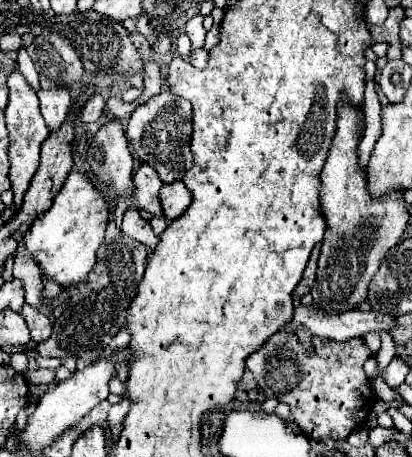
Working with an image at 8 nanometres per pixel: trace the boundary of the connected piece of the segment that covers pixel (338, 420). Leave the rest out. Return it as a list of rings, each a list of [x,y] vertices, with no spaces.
[[[280,328],[246,360],[246,368],[254,374],[268,398],[290,404],[294,422],[308,436],[314,440],[328,436],[332,440],[344,440],[368,416],[374,404],[372,386],[362,368],[372,352],[362,338],[336,342],[312,336],[312,346],[314,350],[306,350],[296,334]]]

